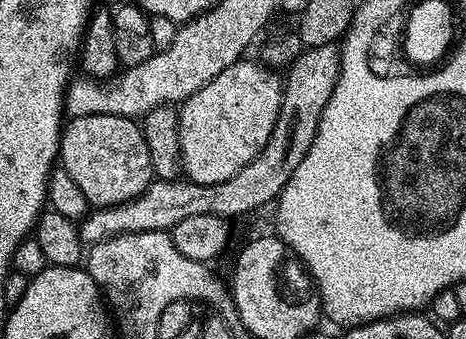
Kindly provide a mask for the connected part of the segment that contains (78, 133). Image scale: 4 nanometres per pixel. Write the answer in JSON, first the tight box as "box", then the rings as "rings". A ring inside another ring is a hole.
{"box":[59,116,155,208],"rings":[[[123,116],[69,118],[61,131],[59,166],[79,184],[93,208],[123,204],[144,192],[155,178],[144,129],[134,119]]]}

